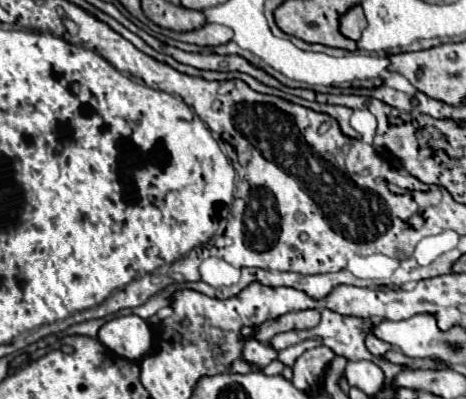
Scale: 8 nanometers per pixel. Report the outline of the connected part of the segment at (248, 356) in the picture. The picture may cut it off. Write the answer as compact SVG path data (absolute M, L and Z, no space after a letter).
M247 339L243 345L243 359L247 363L251 363L255 369L263 369L267 367L271 361L277 359L277 353L267 345L267 343L259 343L255 339Z

